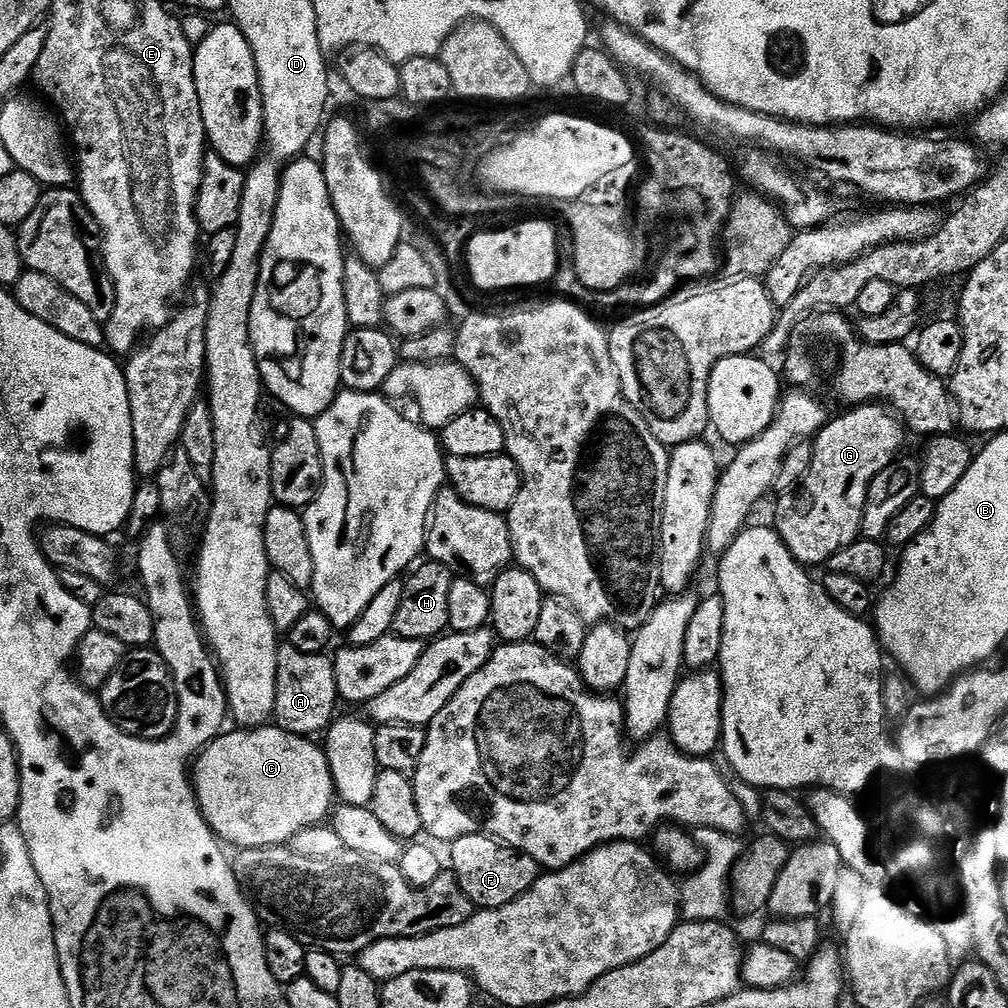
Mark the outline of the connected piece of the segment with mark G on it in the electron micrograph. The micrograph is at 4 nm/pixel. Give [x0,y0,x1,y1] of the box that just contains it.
[774,403,906,566]

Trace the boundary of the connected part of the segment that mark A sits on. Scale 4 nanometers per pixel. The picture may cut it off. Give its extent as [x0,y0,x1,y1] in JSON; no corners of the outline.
[275,642,340,737]

